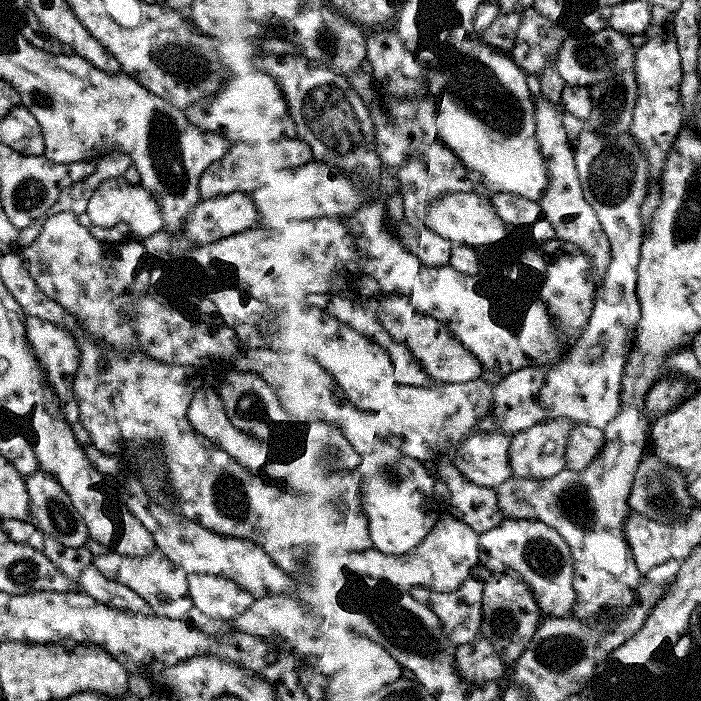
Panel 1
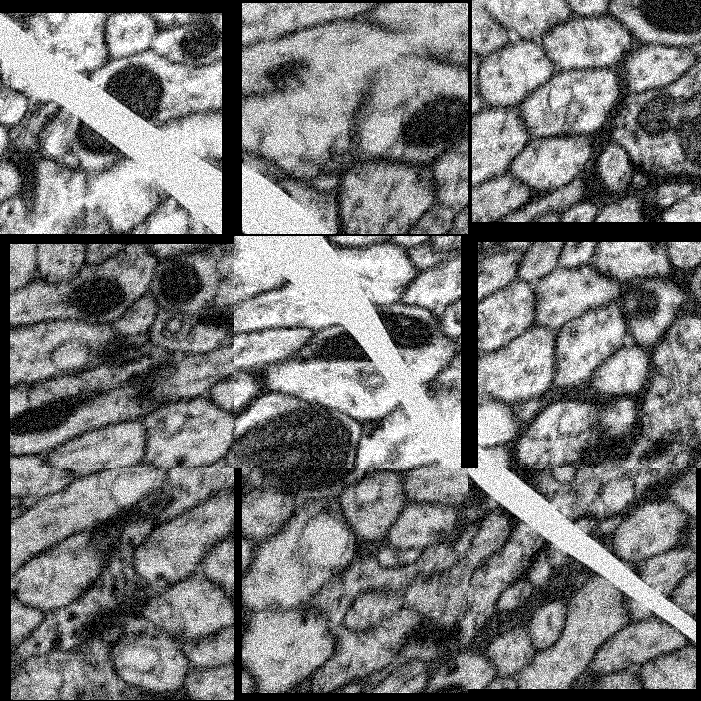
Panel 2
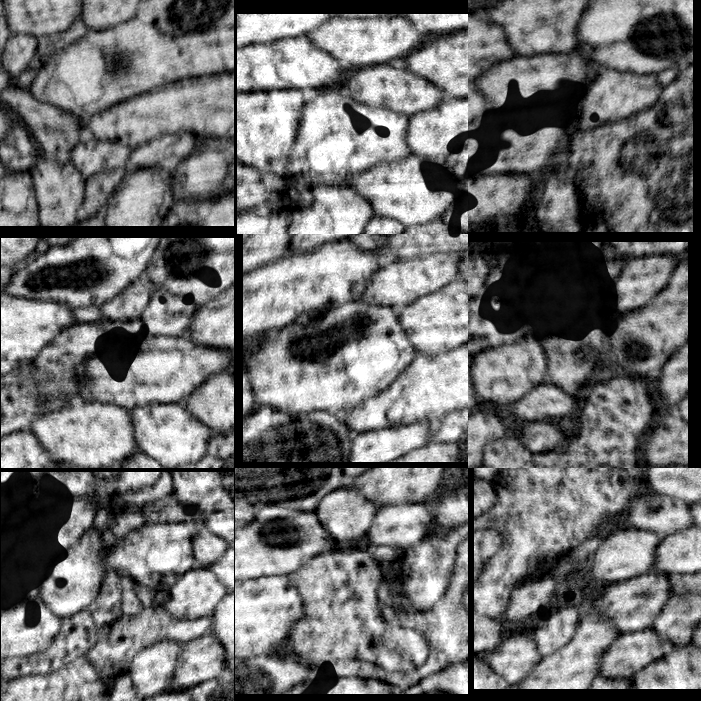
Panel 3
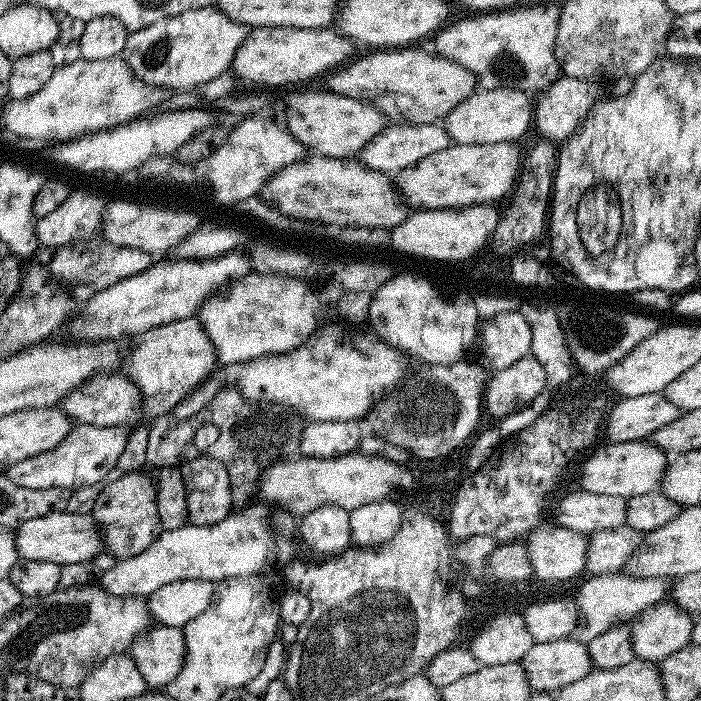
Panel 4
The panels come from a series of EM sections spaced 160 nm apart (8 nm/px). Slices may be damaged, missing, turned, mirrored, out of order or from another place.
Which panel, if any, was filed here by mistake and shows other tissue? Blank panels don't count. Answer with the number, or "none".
1

